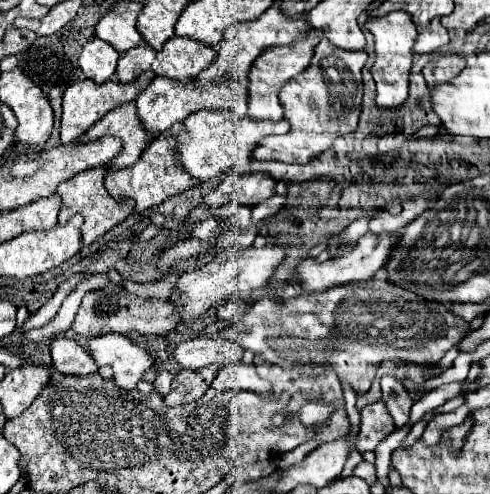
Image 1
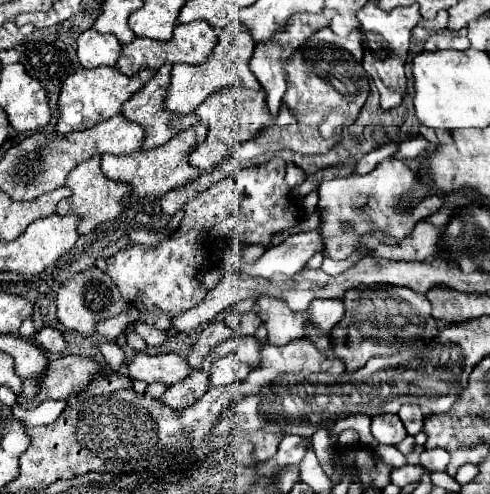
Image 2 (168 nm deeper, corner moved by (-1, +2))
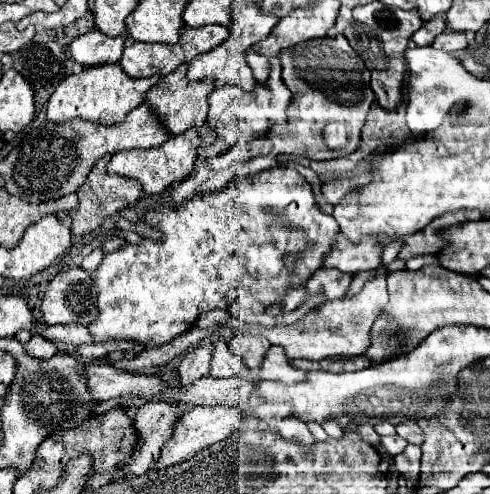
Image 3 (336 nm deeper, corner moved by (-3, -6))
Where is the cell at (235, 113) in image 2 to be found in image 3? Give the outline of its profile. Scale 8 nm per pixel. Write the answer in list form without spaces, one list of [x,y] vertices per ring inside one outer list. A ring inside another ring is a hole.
[[[282,82],[278,84],[276,90],[272,90],[270,84],[266,84],[266,86],[258,86],[254,92],[244,92],[236,84],[230,84],[230,86],[224,84],[220,88],[214,88],[212,94],[208,96],[208,104],[210,104],[208,126],[216,130],[216,142],[212,142],[206,148],[200,148],[198,156],[208,158],[208,156],[222,154],[226,148],[238,142],[240,134],[244,140],[254,140],[254,138],[264,136],[274,122],[280,122],[284,118],[288,102],[290,102],[290,92]]]

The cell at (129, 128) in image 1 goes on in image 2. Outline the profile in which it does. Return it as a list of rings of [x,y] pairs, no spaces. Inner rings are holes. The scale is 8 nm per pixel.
[[[164,64],[162,68],[156,70],[156,74],[152,76],[152,80],[148,80],[136,94],[132,94],[130,100],[124,102],[122,106],[122,116],[130,122],[136,122],[144,128],[144,144],[140,150],[152,150],[156,146],[162,146],[166,144],[172,136],[176,136],[178,132],[190,128],[190,126],[196,126],[198,124],[198,118],[194,114],[190,116],[174,116],[170,112],[166,112],[162,108],[162,96],[166,96],[166,84],[170,82],[170,64]]]

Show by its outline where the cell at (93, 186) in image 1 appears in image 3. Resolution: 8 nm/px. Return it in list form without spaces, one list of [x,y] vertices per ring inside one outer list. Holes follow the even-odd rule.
[[[112,154],[100,158],[96,162],[96,166],[92,168],[92,172],[88,174],[88,180],[76,192],[78,198],[80,198],[80,204],[74,210],[74,218],[72,218],[74,220],[72,222],[72,234],[74,236],[84,236],[84,234],[96,230],[108,216],[114,216],[122,208],[130,206],[142,194],[142,186],[136,180],[130,180],[130,178],[124,178],[124,176],[118,176],[118,174],[108,174],[106,172],[106,164],[110,162],[110,158],[112,158]]]

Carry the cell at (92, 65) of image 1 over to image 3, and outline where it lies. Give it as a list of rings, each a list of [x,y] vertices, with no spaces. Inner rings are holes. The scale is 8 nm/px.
[[[94,28],[88,34],[78,36],[70,44],[72,58],[82,66],[96,66],[96,64],[116,64],[122,56],[122,50],[126,46],[124,36],[106,36],[98,28]]]

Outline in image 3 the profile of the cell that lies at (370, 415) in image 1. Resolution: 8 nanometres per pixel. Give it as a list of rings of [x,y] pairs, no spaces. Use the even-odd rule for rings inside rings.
[[[394,434],[394,436],[382,436],[382,444],[384,444],[384,448],[392,454],[392,456],[396,456],[396,454],[400,454],[400,452],[404,452],[404,448],[406,448],[406,440],[404,438],[400,438],[398,434]]]

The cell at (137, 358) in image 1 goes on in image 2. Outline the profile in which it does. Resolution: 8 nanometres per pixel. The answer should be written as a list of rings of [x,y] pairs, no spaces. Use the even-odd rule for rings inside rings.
[[[138,352],[128,362],[128,376],[132,380],[144,380],[144,382],[164,382],[168,386],[176,384],[178,380],[184,380],[190,374],[190,366],[186,358],[178,354],[148,354]]]

